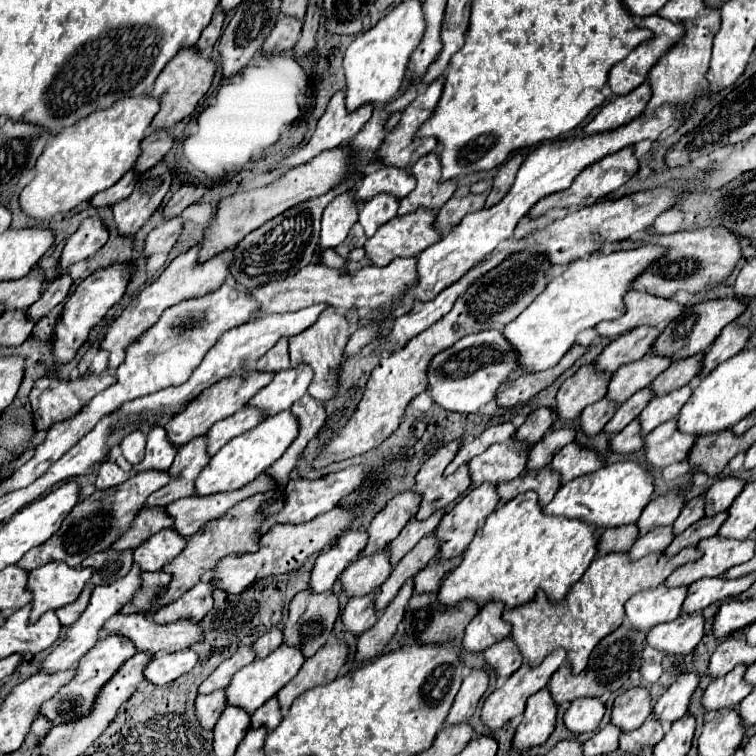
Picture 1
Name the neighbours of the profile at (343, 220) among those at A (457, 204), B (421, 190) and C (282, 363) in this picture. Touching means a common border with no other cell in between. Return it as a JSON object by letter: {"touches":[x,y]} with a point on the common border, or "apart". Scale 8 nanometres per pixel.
{"A":"apart","B":"apart","C":"apart"}

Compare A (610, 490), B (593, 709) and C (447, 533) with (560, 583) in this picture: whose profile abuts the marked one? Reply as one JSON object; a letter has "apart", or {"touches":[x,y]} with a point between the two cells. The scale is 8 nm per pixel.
{"A":{"touches":[572,518]},"B":"apart","C":{"touches":[479,528]}}

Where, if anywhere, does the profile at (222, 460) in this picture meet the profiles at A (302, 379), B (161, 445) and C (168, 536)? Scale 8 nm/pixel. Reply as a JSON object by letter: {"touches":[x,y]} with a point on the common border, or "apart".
{"A":{"touches":[276,414]},"B":"apart","C":"apart"}

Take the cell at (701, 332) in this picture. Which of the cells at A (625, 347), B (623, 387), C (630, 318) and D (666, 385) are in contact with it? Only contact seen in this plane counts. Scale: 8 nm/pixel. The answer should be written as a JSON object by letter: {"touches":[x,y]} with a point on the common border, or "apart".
{"A":{"touches":[656,339]},"B":{"touches":[661,355]},"C":{"touches":[676,317]},"D":{"touches":[687,356]}}

